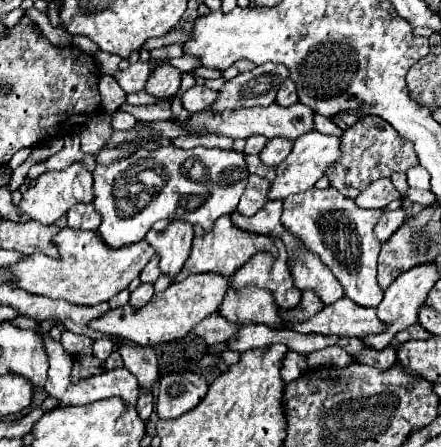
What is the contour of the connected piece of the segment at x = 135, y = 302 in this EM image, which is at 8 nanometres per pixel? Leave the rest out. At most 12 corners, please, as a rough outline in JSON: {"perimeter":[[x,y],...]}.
{"perimeter":[[140,285],[130,293],[134,311],[150,303],[154,295],[152,285]]}

